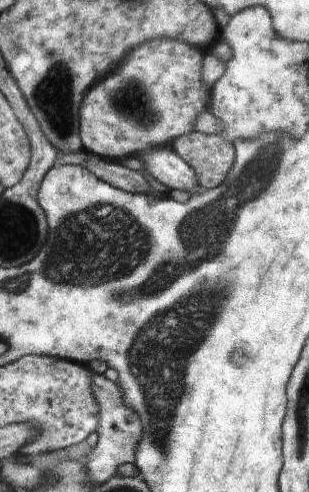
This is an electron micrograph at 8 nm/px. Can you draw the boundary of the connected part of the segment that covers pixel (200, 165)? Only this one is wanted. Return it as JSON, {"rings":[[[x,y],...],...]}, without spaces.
{"rings":[[[189,132],[169,146],[198,175],[203,189],[213,189],[227,177],[235,161],[235,148],[223,136]]]}

